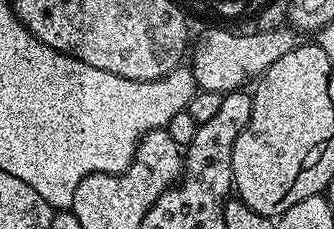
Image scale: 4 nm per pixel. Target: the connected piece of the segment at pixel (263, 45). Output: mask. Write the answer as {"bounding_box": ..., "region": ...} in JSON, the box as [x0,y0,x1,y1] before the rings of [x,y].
{"bounding_box":[189,25,301,94],"region":[[[286,25],[275,30],[250,32],[251,34],[239,34],[223,28],[207,28],[198,36],[196,42],[194,39],[189,67],[200,91],[224,94],[238,91],[246,85],[244,83],[247,80],[261,76],[264,70],[277,62],[282,55],[289,54],[290,50],[295,49],[301,42],[298,31]]]}

